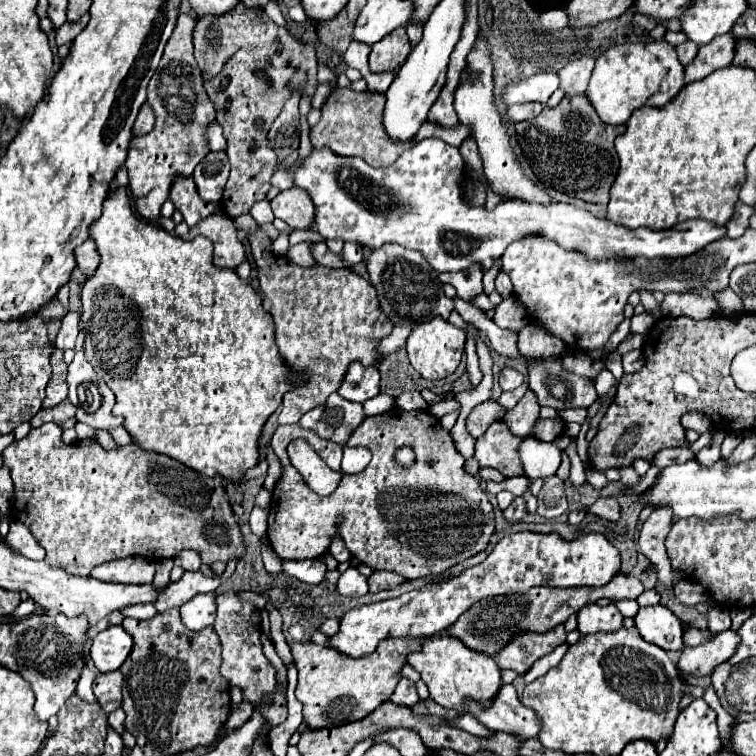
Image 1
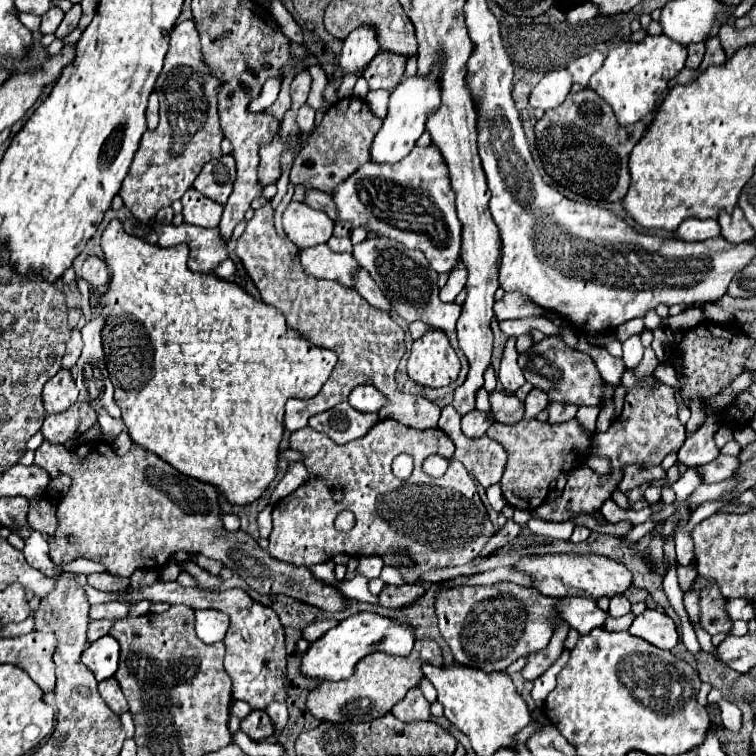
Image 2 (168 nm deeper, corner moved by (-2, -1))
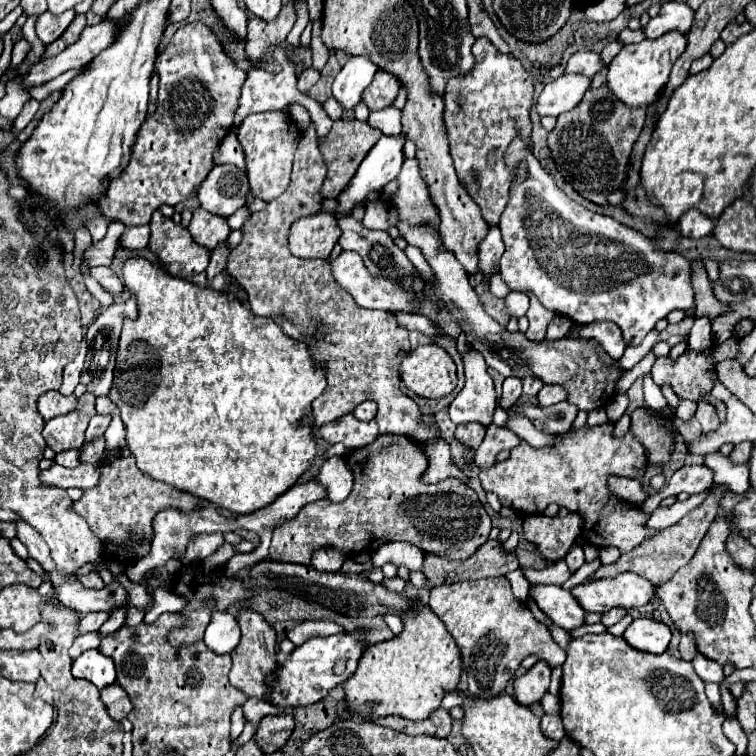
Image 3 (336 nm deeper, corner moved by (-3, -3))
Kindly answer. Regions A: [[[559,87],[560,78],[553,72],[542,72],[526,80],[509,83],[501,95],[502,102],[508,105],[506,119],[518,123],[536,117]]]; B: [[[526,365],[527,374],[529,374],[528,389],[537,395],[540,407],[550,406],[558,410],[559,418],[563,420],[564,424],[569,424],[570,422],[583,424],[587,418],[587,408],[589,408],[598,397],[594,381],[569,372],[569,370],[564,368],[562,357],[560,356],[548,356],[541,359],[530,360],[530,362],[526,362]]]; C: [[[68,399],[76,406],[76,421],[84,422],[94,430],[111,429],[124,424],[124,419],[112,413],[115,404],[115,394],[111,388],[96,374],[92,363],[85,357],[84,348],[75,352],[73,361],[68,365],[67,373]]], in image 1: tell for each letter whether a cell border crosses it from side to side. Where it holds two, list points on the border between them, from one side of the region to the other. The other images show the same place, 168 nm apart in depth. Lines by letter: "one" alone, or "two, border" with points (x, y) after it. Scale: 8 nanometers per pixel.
A: two, border (543, 105), (538, 102), (527, 101), (508, 106)
B: two, border (586, 409), (584, 407), (569, 407), (558, 410)
C: one

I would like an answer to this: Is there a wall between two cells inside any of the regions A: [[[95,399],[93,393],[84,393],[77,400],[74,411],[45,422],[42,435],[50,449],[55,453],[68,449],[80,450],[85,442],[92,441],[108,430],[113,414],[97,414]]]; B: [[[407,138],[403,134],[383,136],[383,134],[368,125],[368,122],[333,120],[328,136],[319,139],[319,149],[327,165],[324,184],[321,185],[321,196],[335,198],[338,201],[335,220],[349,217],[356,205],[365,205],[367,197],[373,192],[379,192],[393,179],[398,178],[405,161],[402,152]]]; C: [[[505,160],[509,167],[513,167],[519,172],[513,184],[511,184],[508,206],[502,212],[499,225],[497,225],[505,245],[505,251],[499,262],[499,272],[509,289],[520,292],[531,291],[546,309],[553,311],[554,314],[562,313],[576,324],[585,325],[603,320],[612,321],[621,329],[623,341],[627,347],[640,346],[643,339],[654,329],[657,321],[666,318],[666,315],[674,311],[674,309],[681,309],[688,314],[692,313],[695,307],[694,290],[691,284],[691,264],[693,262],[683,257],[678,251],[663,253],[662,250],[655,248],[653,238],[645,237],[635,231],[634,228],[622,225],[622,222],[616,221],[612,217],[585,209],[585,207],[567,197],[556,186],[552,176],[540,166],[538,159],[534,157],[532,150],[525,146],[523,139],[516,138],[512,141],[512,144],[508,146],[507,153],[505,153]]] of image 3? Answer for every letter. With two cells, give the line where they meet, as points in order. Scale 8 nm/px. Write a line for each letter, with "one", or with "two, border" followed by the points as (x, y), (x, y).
A: two, border (96, 413), (85, 428), (85, 441)
B: two, border (382, 135), (367, 151), (357, 166), (354, 175), (335, 198)
C: one

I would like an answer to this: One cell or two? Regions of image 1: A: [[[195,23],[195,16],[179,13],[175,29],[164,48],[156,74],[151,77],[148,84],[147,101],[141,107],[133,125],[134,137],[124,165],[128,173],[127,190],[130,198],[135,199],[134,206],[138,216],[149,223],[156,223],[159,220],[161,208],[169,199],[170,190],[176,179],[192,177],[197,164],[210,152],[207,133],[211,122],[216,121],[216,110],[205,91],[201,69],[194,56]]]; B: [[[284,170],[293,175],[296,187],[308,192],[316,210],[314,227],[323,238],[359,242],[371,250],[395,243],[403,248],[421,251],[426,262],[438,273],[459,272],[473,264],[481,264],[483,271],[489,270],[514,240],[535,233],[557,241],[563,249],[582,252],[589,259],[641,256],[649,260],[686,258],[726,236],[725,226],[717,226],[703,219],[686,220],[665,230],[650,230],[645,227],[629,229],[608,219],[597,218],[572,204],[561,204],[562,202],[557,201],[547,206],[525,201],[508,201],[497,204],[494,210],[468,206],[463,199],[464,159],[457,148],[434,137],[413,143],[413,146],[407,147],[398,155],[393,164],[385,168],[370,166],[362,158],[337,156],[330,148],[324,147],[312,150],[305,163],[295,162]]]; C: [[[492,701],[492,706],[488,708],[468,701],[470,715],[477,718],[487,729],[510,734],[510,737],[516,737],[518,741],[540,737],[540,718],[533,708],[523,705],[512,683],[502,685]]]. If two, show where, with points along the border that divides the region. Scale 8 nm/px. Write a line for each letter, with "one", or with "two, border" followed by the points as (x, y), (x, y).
A: two, border (146, 103), (152, 107), (155, 116), (153, 126), (147, 133), (134, 137)
B: one
C: one

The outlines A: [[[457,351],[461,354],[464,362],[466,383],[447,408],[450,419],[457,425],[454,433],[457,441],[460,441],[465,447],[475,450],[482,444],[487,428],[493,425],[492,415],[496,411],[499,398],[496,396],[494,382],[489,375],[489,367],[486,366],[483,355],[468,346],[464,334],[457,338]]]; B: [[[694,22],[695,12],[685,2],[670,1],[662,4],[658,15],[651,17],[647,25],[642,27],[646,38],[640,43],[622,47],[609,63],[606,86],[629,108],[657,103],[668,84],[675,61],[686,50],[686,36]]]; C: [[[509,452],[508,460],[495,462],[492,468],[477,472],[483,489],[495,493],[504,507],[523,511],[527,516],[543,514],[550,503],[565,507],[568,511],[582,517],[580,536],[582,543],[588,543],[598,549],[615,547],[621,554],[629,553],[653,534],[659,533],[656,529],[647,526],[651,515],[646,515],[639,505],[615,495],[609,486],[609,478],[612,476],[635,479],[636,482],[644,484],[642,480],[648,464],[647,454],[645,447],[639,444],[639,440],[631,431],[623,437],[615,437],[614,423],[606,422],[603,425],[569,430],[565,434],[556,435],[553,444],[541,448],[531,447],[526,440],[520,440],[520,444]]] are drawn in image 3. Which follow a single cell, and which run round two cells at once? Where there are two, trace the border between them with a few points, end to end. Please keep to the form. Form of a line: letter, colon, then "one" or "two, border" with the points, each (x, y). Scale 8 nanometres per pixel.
A: two, border (457, 425), (463, 422), (474, 421), (479, 422), (486, 428)
B: two, border (685, 36), (679, 31), (671, 30), (656, 38), (645, 39)
C: one

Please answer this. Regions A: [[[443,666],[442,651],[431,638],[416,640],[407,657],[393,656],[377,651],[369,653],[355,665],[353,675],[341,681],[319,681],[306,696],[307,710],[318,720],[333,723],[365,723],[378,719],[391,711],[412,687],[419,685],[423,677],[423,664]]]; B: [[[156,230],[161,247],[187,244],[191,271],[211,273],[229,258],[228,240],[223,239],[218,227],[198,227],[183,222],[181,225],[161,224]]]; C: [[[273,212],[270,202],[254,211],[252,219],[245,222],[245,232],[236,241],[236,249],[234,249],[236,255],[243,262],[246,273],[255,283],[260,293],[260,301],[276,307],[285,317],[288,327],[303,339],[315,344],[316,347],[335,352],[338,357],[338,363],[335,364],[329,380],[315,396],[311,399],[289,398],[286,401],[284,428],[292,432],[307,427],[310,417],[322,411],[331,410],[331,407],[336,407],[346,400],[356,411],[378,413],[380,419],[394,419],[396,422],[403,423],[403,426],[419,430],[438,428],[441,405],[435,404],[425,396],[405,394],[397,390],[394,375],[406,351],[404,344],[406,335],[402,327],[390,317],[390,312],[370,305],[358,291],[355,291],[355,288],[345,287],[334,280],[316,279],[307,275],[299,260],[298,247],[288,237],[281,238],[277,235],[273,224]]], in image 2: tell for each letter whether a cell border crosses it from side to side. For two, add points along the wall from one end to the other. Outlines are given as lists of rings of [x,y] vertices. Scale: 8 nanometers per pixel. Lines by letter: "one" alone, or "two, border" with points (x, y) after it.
A: one
B: one
C: two, border (348, 399), (349, 392), (355, 386), (371, 383), (387, 400), (377, 412)

